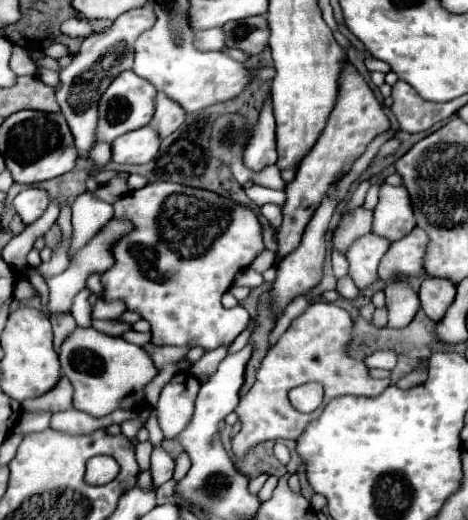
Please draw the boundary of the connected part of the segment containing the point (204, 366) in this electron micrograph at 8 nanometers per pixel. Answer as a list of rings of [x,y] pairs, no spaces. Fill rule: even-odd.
[[[219,345],[217,349],[213,349],[213,351],[207,351],[197,363],[193,363],[193,367],[189,369],[195,377],[201,377],[201,375],[211,375],[215,369],[217,369],[217,365],[219,365],[219,361],[227,355],[227,351],[229,351],[229,345]]]

